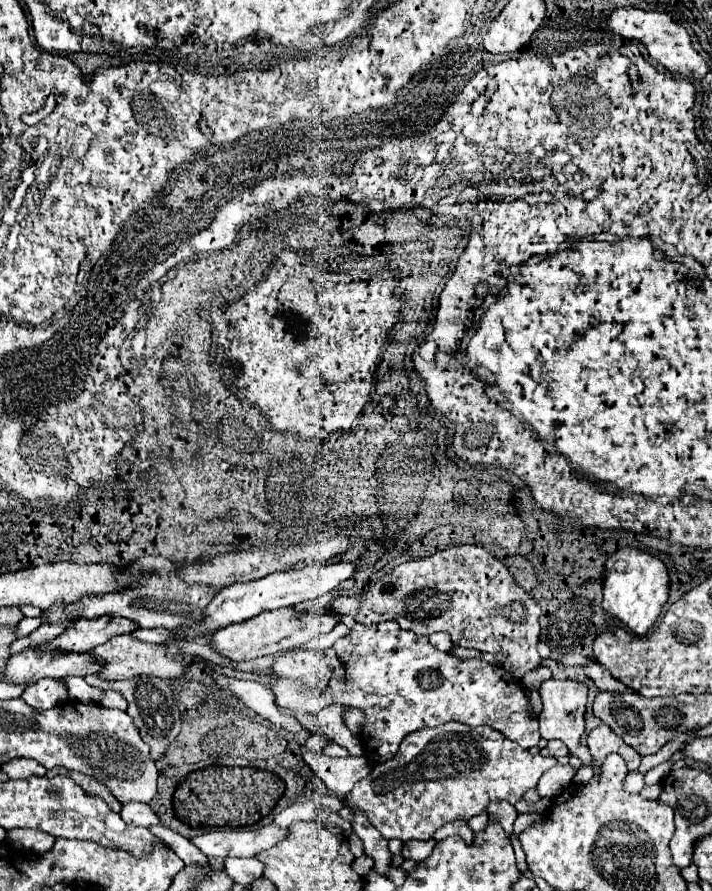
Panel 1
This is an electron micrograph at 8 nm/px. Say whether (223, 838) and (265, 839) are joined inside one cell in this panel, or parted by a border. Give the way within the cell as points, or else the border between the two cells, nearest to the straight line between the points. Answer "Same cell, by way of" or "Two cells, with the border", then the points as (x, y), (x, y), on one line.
Same cell, by way of (259, 843)

